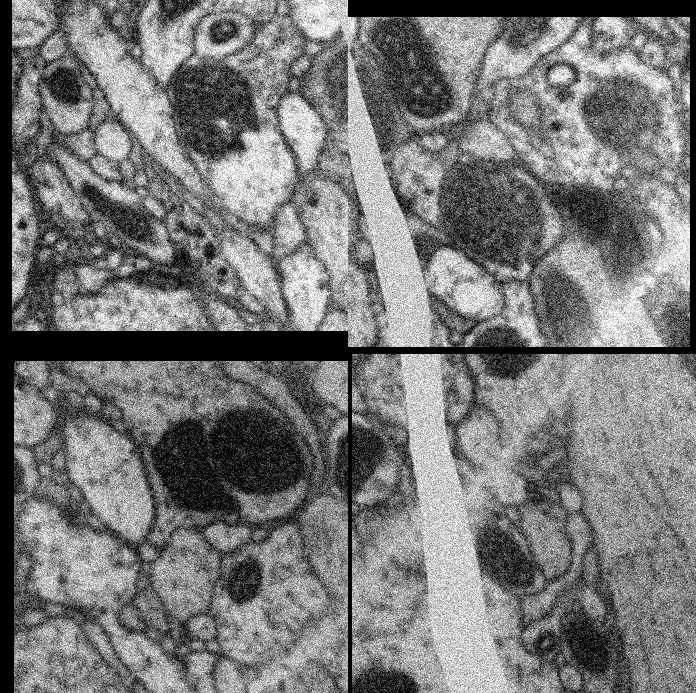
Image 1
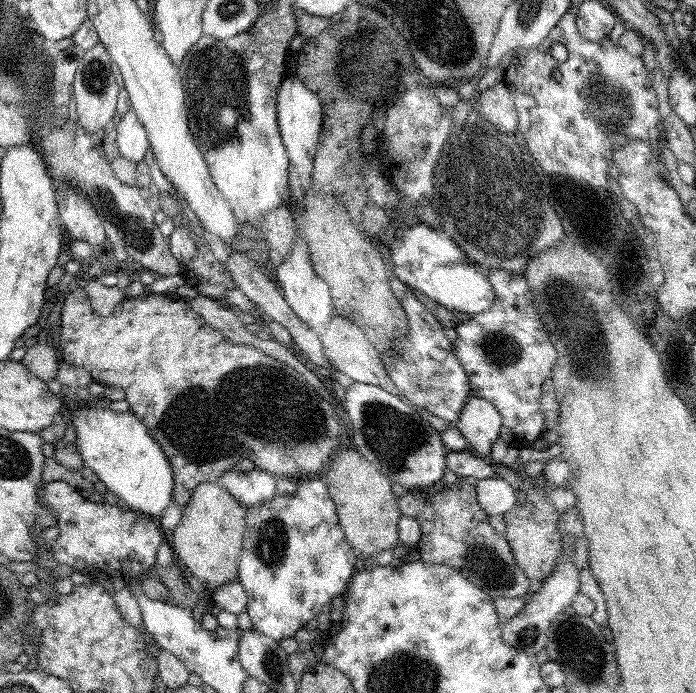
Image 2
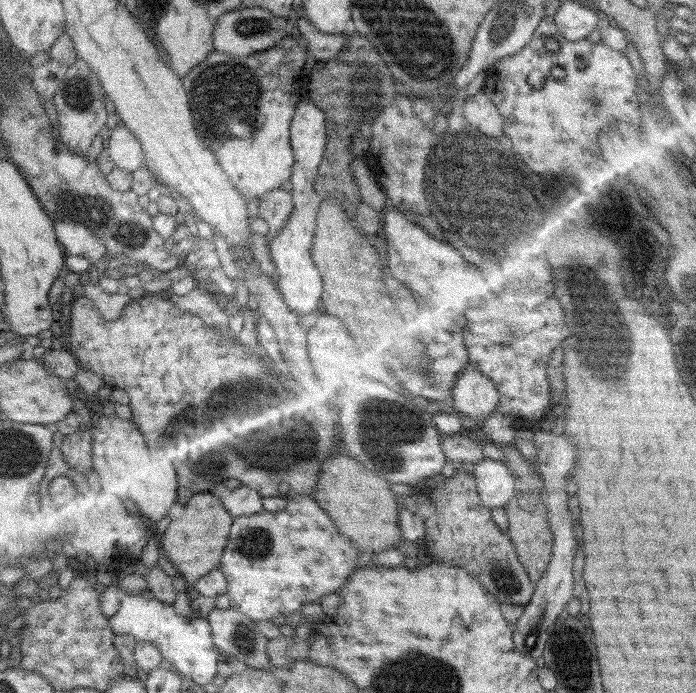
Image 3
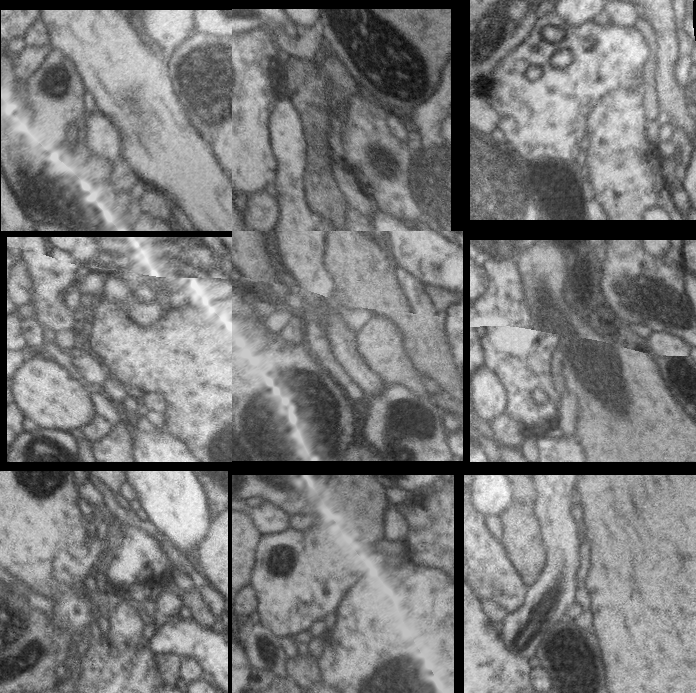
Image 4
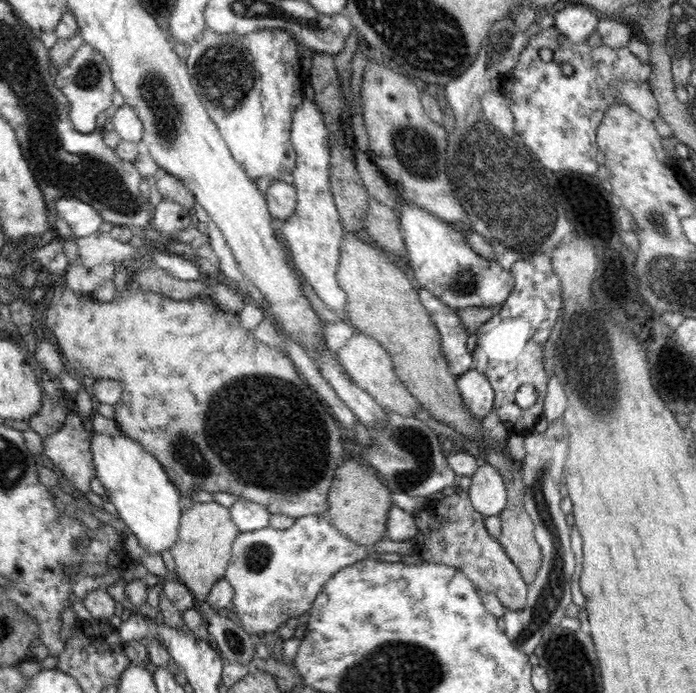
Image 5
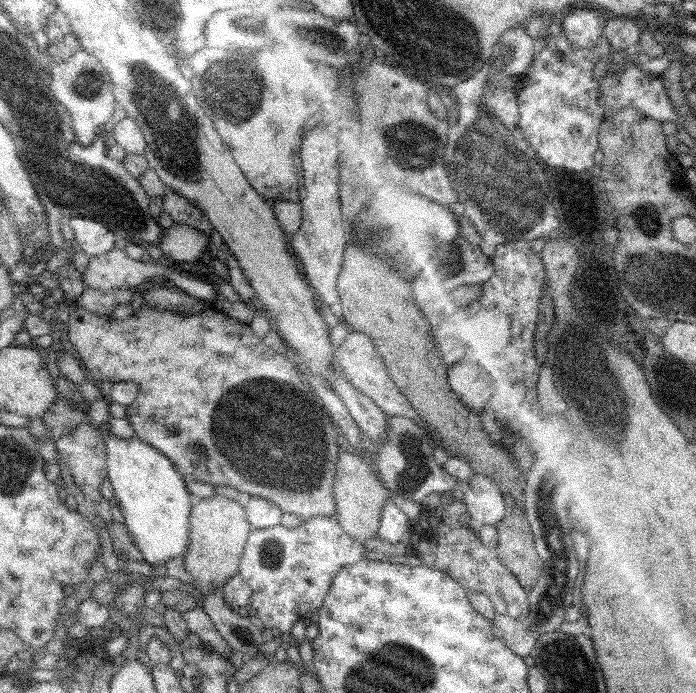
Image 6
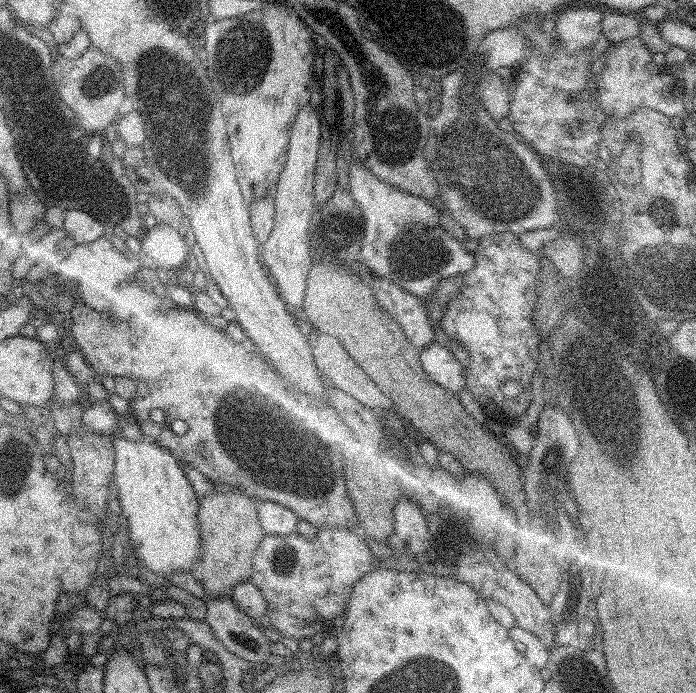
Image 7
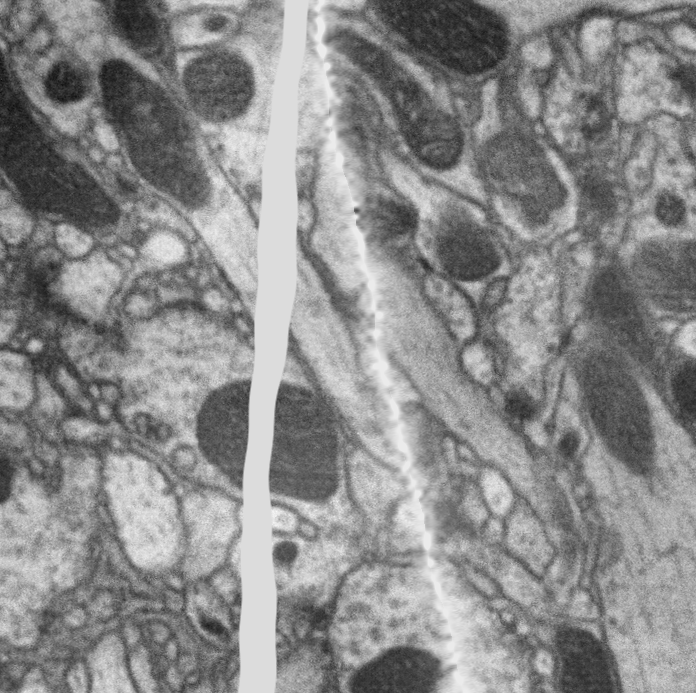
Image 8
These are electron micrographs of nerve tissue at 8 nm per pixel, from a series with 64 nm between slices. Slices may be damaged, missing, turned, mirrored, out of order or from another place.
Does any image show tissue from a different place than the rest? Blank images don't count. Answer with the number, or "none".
none

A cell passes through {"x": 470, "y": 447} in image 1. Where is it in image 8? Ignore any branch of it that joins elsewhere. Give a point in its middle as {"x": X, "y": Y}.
{"x": 477, "y": 357}

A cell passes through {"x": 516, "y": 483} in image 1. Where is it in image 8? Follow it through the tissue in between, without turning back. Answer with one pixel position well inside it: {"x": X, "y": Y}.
{"x": 499, "y": 497}

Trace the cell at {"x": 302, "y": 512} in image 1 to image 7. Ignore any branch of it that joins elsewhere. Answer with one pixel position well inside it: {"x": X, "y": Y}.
{"x": 373, "y": 495}

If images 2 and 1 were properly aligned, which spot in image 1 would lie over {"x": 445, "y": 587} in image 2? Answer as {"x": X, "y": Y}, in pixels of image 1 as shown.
{"x": 422, "y": 594}

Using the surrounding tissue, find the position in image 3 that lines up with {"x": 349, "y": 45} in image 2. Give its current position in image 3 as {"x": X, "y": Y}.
{"x": 348, "y": 67}

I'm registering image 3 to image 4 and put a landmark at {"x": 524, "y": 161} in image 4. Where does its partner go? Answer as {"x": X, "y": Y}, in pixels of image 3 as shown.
{"x": 536, "y": 176}

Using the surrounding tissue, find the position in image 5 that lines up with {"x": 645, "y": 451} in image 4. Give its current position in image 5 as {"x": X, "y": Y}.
{"x": 620, "y": 440}

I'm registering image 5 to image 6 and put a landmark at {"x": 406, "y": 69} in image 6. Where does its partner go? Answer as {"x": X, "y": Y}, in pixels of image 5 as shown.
{"x": 399, "y": 64}

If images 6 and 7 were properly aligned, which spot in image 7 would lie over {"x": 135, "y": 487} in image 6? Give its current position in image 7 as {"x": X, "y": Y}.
{"x": 138, "y": 486}

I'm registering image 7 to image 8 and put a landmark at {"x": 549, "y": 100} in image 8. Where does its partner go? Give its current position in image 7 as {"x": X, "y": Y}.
{"x": 520, "y": 96}

